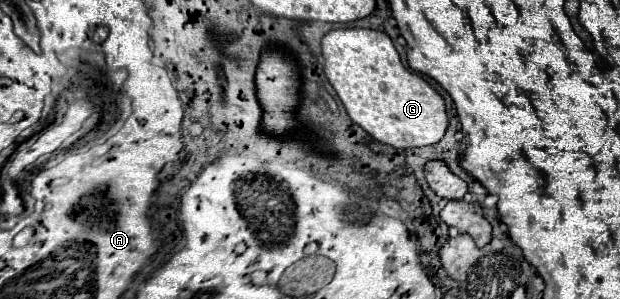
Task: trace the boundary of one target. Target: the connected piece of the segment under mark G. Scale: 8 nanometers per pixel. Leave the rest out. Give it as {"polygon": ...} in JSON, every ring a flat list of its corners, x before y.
{"polygon":[[345,27,329,31,321,45,329,83,337,91,349,117,375,141,397,149,427,147,441,141,449,125,445,101,421,75,403,67,387,33]]}

